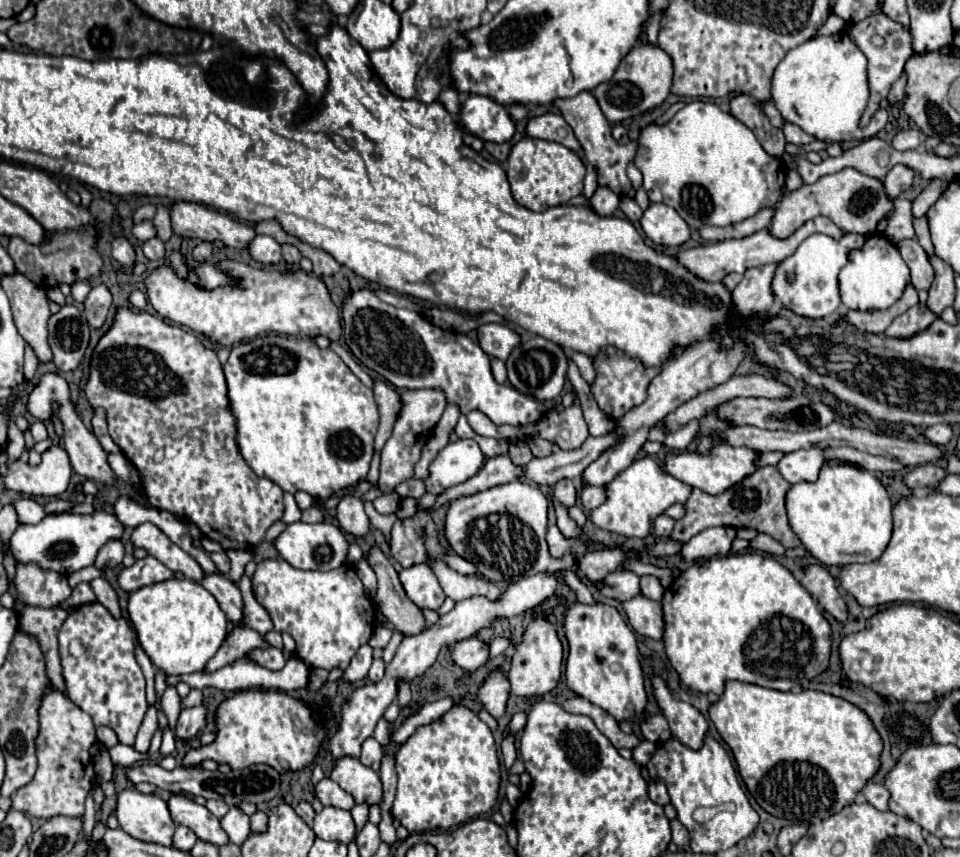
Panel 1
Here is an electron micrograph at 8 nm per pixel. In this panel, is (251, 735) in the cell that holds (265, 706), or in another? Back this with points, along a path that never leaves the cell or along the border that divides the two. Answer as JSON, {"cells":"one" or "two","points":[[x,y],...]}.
{"cells":"one","points":[[257,721]]}

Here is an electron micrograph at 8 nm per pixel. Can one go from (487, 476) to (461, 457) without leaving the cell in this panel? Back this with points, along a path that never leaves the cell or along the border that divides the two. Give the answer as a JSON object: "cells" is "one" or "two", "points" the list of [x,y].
{"cells":"two","points":[[439,495],[450,487],[455,487],[458,483],[471,479],[484,466],[487,458]]}

